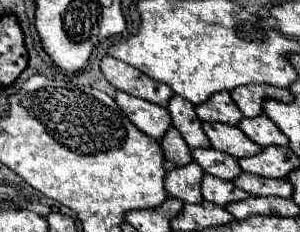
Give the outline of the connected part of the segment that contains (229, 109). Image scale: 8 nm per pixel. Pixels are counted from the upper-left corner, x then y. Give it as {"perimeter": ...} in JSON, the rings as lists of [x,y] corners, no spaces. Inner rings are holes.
{"perimeter":[[[218,92],[208,102],[196,106],[196,114],[202,122],[224,122],[230,126],[238,126],[242,120],[242,112],[234,104],[230,92]]]}

